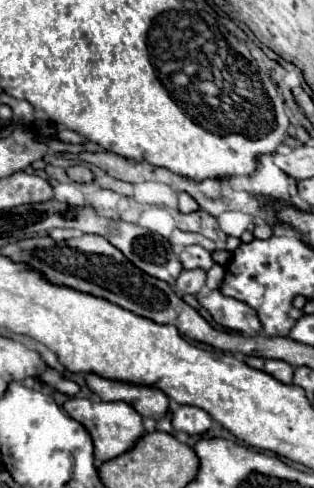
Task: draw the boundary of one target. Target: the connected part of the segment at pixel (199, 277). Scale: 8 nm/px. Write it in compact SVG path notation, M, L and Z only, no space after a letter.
M183 269L181 275L179 275L179 279L177 279L177 283L175 283L175 289L181 289L183 293L195 295L205 285L205 277L207 277L207 273L203 269L195 269L195 271Z

